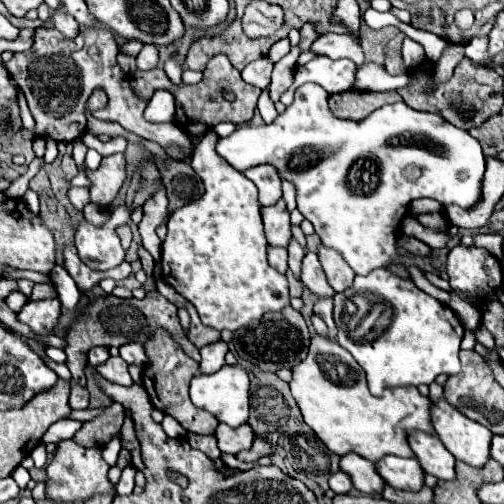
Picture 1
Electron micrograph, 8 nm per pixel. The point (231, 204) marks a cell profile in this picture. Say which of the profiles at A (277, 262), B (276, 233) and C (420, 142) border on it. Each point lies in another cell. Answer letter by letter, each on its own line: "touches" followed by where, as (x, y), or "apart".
A: touches (271, 265)
B: touches (263, 226)
C: touches (225, 159)

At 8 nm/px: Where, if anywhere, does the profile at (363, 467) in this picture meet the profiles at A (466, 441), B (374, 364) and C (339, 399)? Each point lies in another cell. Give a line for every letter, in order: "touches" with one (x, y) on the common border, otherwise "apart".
A: apart
B: apart
C: touches (359, 455)

